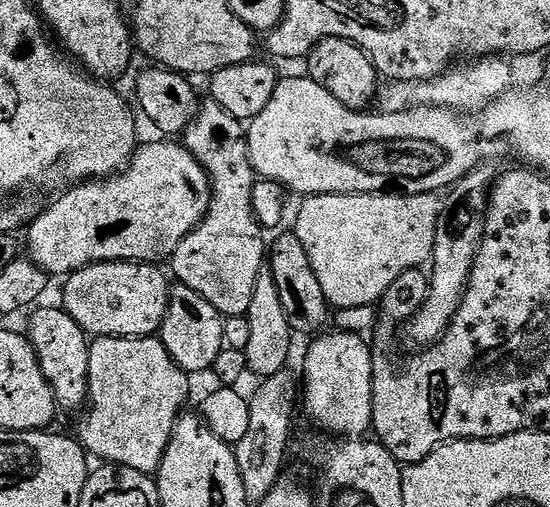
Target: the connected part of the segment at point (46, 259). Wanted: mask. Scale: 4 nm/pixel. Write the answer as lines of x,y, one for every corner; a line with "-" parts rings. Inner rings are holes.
160,140
164,142
148,142
139,147
133,154
131,162
124,167
118,174
113,174
111,178
102,178
99,180
89,180
73,185
52,207
41,209
40,215
36,217
31,226
27,227
28,250
26,246
27,257
31,258
36,266
40,266
49,276
67,276
83,266
91,266
94,262
143,262
145,264
160,264
171,259
172,254
178,248
178,244
189,232
197,226
205,216
208,215
208,209
212,203
212,182
208,179
208,173
194,160
194,156
179,141

